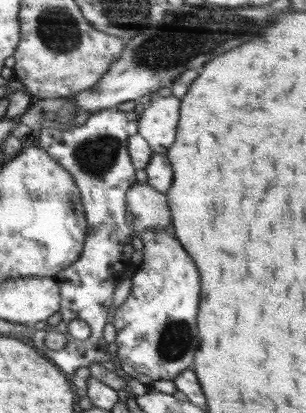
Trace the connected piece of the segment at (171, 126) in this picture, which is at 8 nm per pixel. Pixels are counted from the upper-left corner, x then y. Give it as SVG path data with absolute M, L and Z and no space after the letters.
M157 96L140 114L140 134L153 149L153 153L167 155L178 133L182 99L178 96Z

